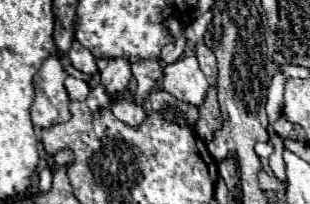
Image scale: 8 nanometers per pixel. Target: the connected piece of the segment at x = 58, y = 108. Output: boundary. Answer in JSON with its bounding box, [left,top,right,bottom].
[31,53,71,129]

